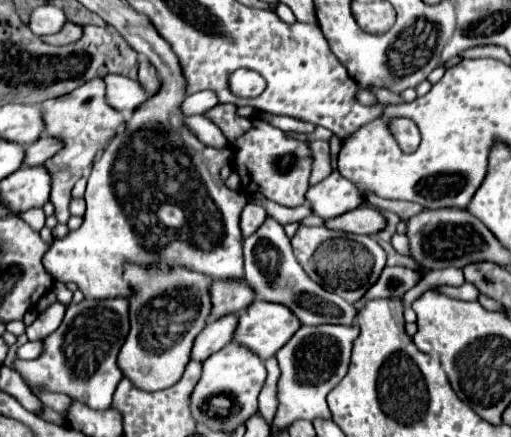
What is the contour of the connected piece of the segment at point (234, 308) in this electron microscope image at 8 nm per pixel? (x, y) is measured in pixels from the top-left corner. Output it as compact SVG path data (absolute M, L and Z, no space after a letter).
M244 278L240 280L216 280L210 288L212 296L212 320L226 316L226 314L240 314L252 300L256 298L256 292L248 288L248 282Z

